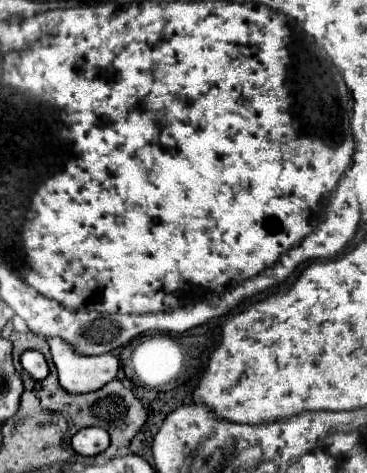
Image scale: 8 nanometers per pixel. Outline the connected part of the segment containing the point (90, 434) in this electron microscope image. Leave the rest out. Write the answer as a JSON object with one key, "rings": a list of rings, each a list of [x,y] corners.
{"rings":[[[98,426],[82,428],[72,438],[72,448],[82,456],[96,456],[96,454],[104,452],[108,448],[108,444],[110,444],[110,436],[106,434],[104,428],[98,428]]]}

